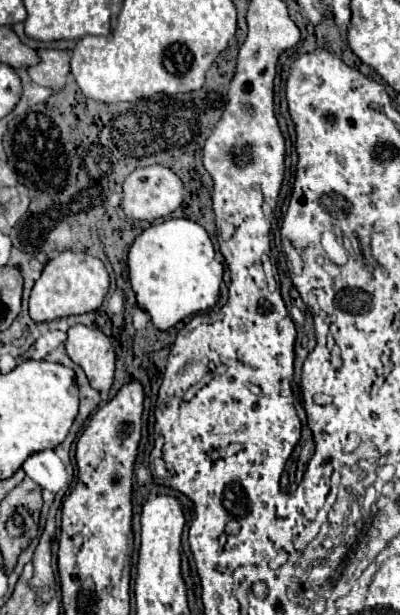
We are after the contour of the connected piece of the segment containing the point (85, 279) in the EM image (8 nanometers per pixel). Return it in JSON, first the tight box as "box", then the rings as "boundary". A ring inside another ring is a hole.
{"box":[30,252,110,322],"boundary":[[[60,252],[56,258],[52,258],[44,270],[42,276],[36,280],[32,294],[30,294],[30,316],[34,322],[48,322],[58,320],[72,314],[86,314],[100,308],[106,292],[110,286],[110,276],[106,266],[86,254],[86,252]]]}

